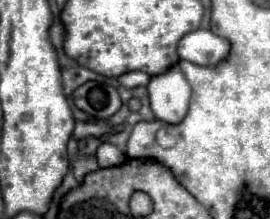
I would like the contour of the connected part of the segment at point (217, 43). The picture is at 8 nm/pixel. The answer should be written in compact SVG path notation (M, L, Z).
M194 30L186 34L178 42L178 56L180 60L188 60L192 64L218 64L228 56L228 40L216 36L212 30Z

